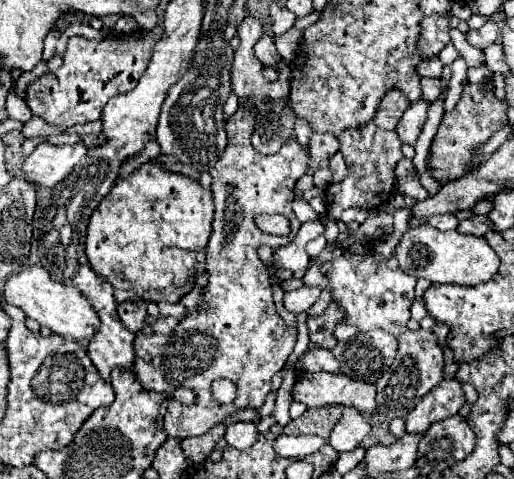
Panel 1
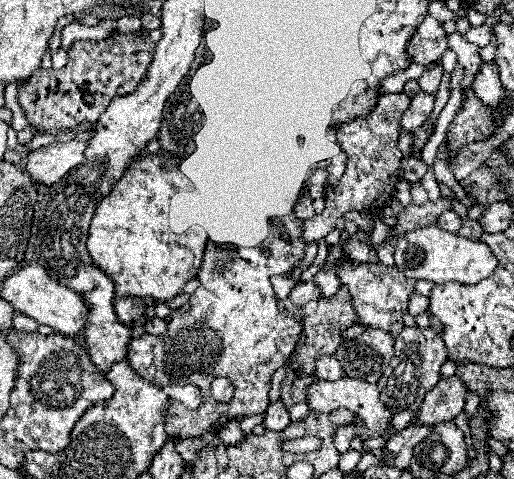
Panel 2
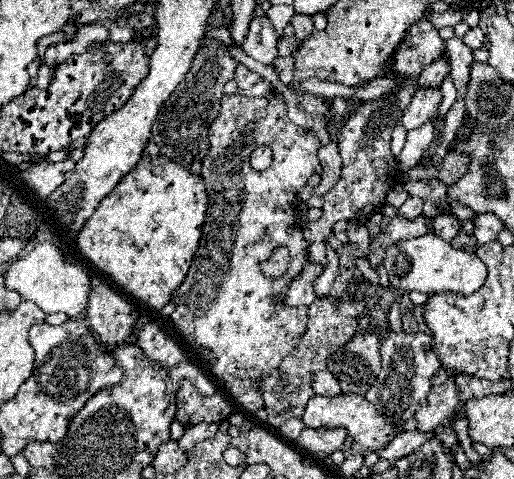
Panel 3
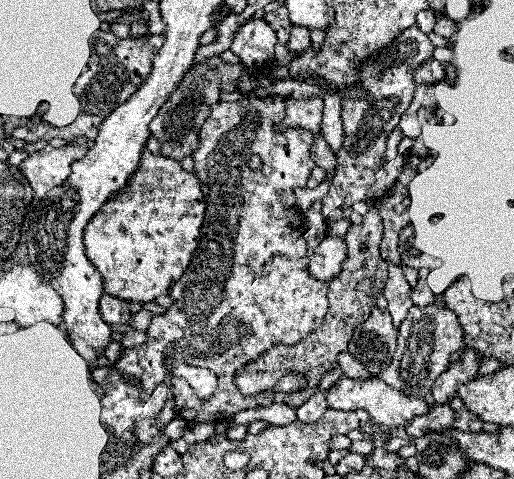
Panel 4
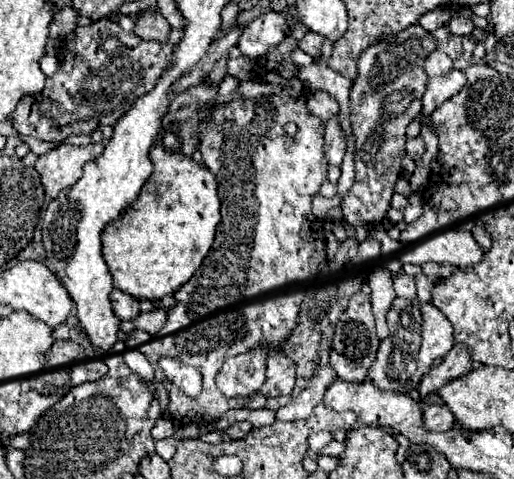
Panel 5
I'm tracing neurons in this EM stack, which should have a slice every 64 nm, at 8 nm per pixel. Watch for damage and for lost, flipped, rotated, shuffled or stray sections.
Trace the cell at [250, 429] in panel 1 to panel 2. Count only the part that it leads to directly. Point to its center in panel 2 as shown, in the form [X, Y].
[232, 435]

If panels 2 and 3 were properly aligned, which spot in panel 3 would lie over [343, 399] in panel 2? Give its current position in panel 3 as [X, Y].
[333, 411]

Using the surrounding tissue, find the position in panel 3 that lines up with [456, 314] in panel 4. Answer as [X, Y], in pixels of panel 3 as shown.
[438, 335]

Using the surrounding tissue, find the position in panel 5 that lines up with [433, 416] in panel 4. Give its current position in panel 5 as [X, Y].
[421, 418]

